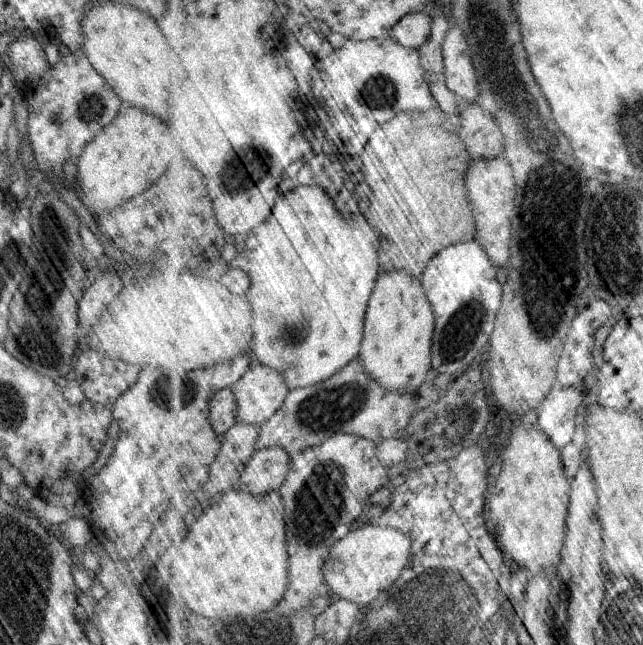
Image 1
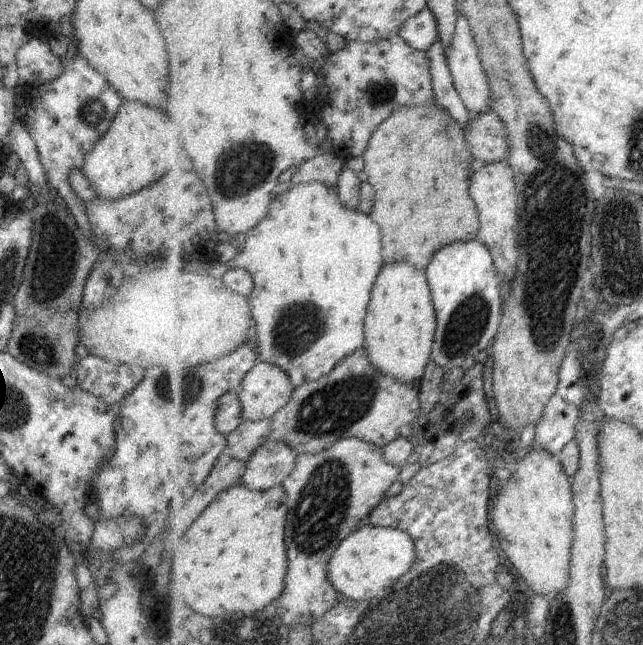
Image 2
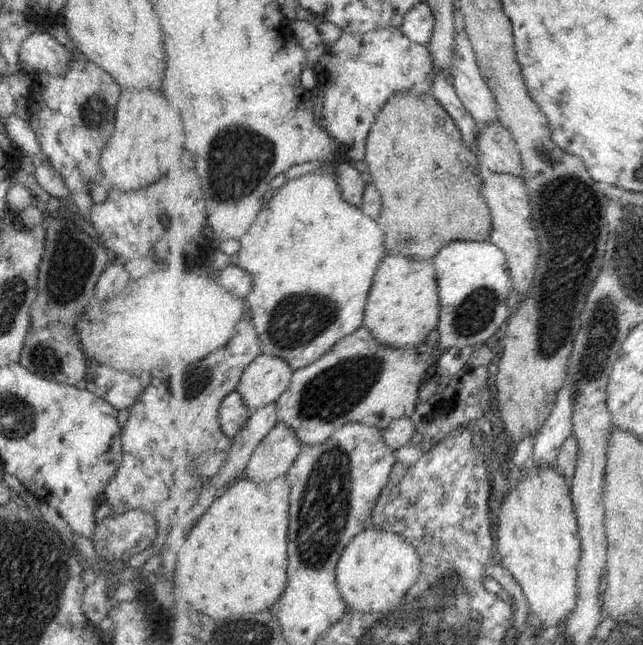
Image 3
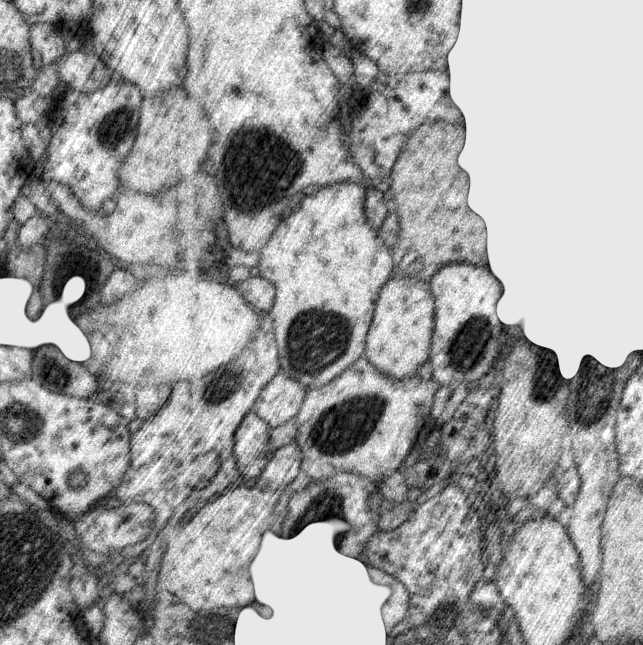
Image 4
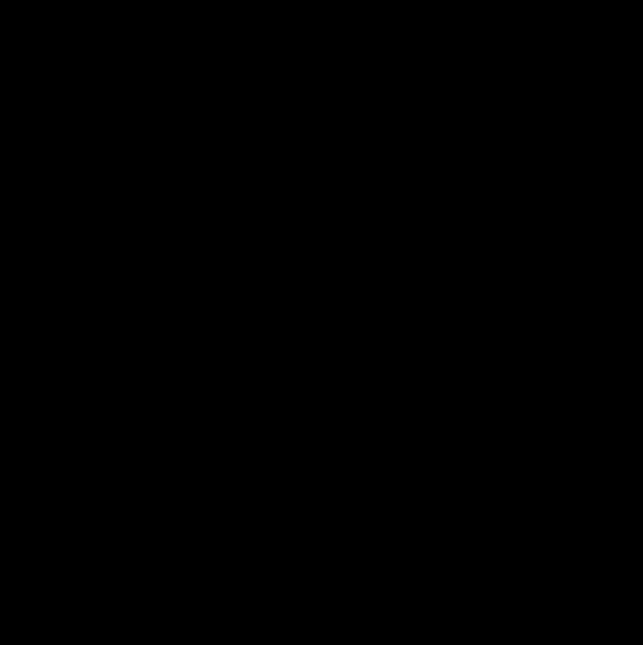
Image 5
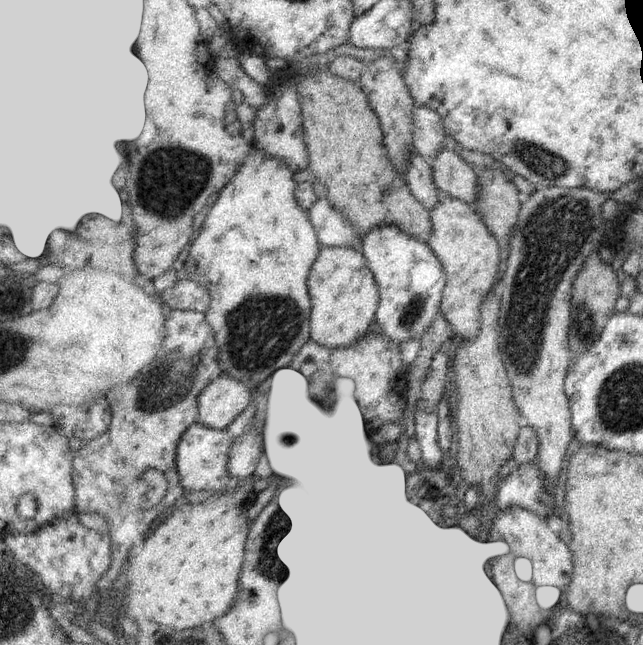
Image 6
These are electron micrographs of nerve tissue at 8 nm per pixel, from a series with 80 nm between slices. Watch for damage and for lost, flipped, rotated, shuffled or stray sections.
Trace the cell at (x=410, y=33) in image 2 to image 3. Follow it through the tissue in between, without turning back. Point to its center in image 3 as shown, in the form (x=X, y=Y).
(x=419, y=27)

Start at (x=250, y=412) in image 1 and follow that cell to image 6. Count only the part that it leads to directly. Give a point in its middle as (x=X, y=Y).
(x=226, y=399)

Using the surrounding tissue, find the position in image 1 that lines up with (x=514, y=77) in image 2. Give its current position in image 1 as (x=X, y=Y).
(x=514, y=77)

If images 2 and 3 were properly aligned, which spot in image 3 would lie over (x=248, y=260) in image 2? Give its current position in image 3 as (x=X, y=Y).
(x=243, y=264)

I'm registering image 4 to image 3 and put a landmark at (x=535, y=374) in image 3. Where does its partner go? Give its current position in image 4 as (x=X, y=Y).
(x=535, y=418)

